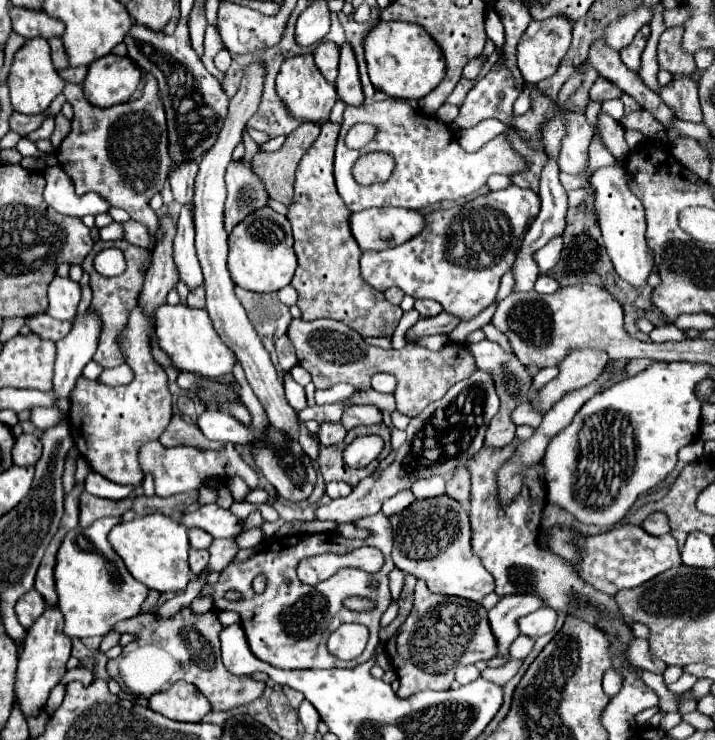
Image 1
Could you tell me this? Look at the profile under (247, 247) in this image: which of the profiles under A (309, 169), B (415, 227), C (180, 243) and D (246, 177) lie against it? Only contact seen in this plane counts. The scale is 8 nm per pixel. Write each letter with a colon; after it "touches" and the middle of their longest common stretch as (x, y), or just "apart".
A: touches (293, 248)
B: apart
C: apart
D: touches (246, 217)

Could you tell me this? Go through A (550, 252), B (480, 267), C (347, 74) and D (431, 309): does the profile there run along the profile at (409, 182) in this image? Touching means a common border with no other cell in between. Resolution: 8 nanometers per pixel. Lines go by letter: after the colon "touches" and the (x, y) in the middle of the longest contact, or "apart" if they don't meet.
A: apart
B: touches (472, 195)
C: touches (354, 105)
D: apart

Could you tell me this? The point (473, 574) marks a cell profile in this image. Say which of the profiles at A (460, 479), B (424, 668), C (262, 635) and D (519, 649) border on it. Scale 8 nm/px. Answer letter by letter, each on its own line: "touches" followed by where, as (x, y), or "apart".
A: touches (456, 500)
B: touches (446, 594)
C: touches (393, 541)
D: apart

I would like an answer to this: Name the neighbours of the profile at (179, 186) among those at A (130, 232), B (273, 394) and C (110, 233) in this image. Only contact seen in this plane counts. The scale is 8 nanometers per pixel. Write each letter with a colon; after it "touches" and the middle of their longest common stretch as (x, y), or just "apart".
A: apart
B: touches (194, 181)
C: apart

